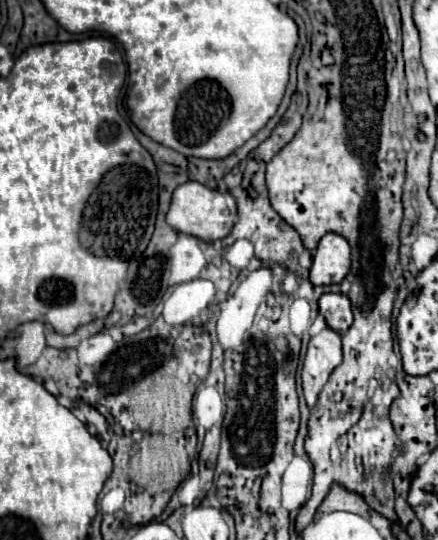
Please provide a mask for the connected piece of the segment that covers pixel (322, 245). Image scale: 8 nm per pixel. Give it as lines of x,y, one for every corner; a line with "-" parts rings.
328,233
318,243
312,267
310,281
314,285
334,285
340,283
350,271
350,245
338,233

